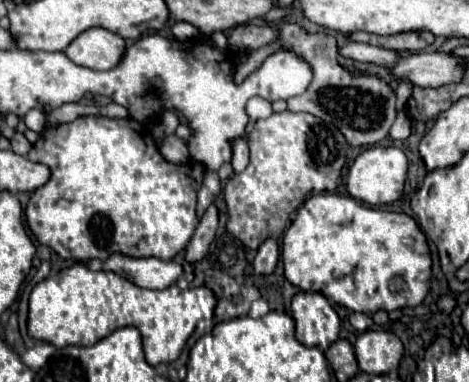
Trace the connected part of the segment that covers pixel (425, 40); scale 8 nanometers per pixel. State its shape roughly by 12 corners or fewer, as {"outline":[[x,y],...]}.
{"outline":[[407,31],[389,37],[359,33],[357,41],[397,49],[421,51],[435,36],[428,31]]}

